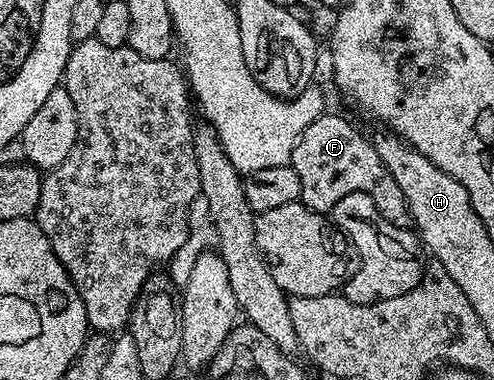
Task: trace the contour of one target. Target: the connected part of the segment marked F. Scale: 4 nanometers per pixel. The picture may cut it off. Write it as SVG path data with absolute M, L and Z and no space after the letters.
M322 112L297 142L291 165L299 176L301 185L301 203L317 214L328 215L351 192L363 192L375 200L375 208L387 220L387 224L395 224L395 228L410 229L413 217L407 204L407 196L403 196L399 184L391 177L391 172L379 160L379 152L375 152L372 141L364 138L351 123L337 114Z

